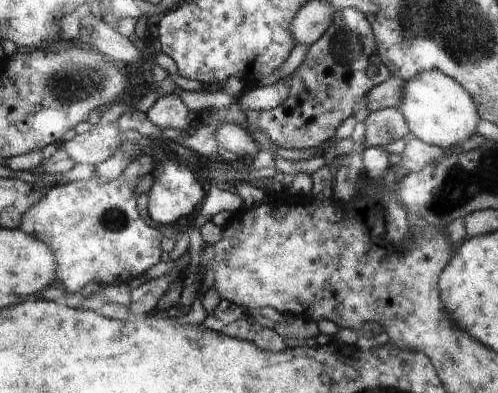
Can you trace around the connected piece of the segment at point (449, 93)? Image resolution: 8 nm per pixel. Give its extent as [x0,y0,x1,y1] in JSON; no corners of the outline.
[402,70,479,151]

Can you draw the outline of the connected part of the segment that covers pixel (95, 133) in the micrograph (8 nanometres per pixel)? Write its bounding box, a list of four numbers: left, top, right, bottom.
[62,102,128,166]

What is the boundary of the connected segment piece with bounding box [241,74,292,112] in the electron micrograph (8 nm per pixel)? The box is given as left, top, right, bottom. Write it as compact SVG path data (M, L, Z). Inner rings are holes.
M292 74L277 83L266 86L256 86L241 98L242 108L248 110L270 110L280 106L288 98L288 82L292 80Z

